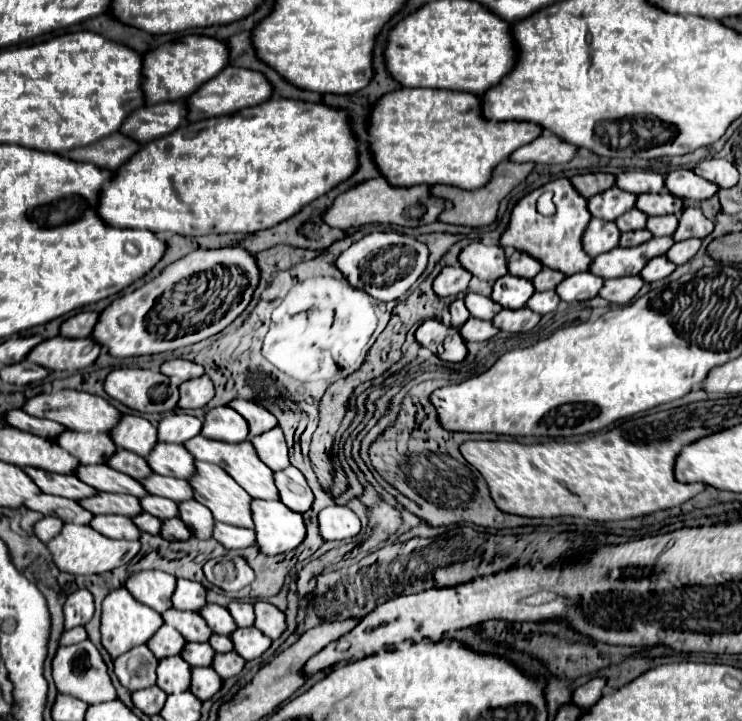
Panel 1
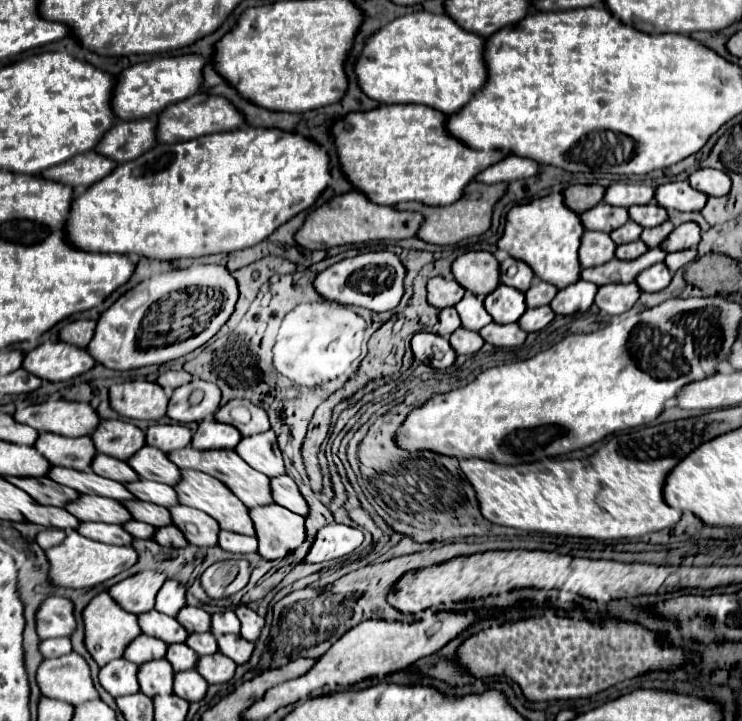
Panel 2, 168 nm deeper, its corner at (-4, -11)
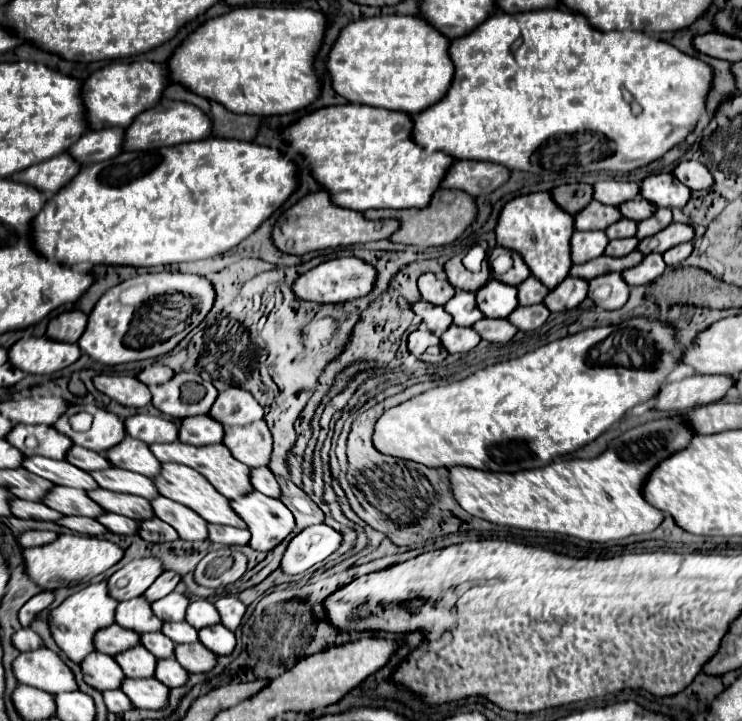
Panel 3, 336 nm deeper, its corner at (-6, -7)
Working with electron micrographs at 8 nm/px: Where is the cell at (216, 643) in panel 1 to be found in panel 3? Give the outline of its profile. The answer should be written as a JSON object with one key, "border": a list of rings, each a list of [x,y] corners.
{"border":[[[165,623],[161,633],[165,633],[175,643],[197,643],[199,641],[197,629],[191,627],[189,623]]]}

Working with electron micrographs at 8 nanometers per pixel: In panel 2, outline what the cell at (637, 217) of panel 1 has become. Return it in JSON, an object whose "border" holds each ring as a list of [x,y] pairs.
{"border":[[[627,221],[623,227],[619,227],[619,229],[611,231],[609,235],[611,235],[611,239],[613,239],[617,245],[623,245],[623,243],[637,241],[637,239],[639,239],[639,235],[641,235],[641,231],[643,231],[643,227],[641,227],[641,225],[633,223],[633,221]]]}

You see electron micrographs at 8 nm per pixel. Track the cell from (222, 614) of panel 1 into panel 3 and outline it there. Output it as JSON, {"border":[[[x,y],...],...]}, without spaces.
{"border":[[[173,591],[165,599],[155,601],[151,607],[153,607],[153,613],[163,621],[185,621],[183,615],[187,611],[187,603],[191,603],[187,595]]]}

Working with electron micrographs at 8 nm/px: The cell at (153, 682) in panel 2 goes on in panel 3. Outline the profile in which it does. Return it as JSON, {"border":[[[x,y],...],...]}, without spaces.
{"border":[[[133,647],[131,651],[123,651],[115,657],[115,661],[121,665],[123,673],[131,679],[155,677],[155,661],[157,659],[145,647]]]}

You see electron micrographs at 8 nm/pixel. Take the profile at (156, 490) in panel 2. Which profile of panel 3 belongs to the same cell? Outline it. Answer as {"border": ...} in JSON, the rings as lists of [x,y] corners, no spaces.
{"border":[[[103,469],[103,471],[93,471],[91,473],[95,477],[95,481],[99,485],[109,485],[105,489],[109,491],[117,491],[117,493],[131,493],[131,495],[139,495],[145,499],[155,499],[159,497],[159,491],[153,483],[151,477],[127,471],[127,469]]]}

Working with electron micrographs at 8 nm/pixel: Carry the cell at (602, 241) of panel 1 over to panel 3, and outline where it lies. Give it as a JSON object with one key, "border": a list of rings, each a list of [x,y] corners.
{"border":[[[575,231],[571,239],[571,259],[573,263],[587,263],[603,255],[609,239],[605,231]]]}

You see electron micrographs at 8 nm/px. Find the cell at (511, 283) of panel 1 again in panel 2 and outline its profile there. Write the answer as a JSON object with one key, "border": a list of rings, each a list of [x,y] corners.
{"border":[[[499,285],[495,291],[491,291],[485,297],[485,309],[497,323],[511,323],[519,321],[519,317],[525,313],[525,297],[521,291],[513,287]]]}

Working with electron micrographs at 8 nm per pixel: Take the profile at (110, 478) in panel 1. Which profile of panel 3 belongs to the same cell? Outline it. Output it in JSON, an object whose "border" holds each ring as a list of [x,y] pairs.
{"border":[[[33,455],[23,461],[23,467],[39,477],[53,481],[55,485],[79,487],[85,491],[93,491],[93,487],[85,487],[85,485],[95,485],[95,479],[91,479],[91,475],[87,471],[83,471],[67,461],[55,461],[55,459]]]}

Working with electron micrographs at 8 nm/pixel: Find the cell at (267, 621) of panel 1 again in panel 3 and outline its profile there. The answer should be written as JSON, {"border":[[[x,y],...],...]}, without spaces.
{"border":[[[221,597],[219,601],[215,601],[215,607],[221,615],[221,623],[229,631],[235,631],[241,625],[245,611],[247,611],[247,607],[237,597]]]}

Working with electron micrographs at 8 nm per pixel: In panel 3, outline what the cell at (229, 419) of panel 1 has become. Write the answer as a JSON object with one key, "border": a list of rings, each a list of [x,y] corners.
{"border":[[[209,415],[187,417],[187,419],[183,419],[181,429],[179,429],[179,439],[189,445],[221,443],[223,435],[225,435],[223,425],[215,419],[211,419]]]}

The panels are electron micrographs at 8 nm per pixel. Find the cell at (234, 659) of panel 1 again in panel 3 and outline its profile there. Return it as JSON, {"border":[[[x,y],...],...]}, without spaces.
{"border":[[[201,643],[191,645],[177,645],[175,659],[189,671],[189,673],[207,673],[217,665],[217,655],[207,651]]]}

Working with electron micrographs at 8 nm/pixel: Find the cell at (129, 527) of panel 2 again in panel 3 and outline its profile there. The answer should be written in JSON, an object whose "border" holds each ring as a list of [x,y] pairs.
{"border":[[[103,513],[101,517],[97,517],[97,521],[105,525],[109,531],[119,533],[119,535],[133,535],[139,531],[139,521],[133,521],[115,513]]]}

